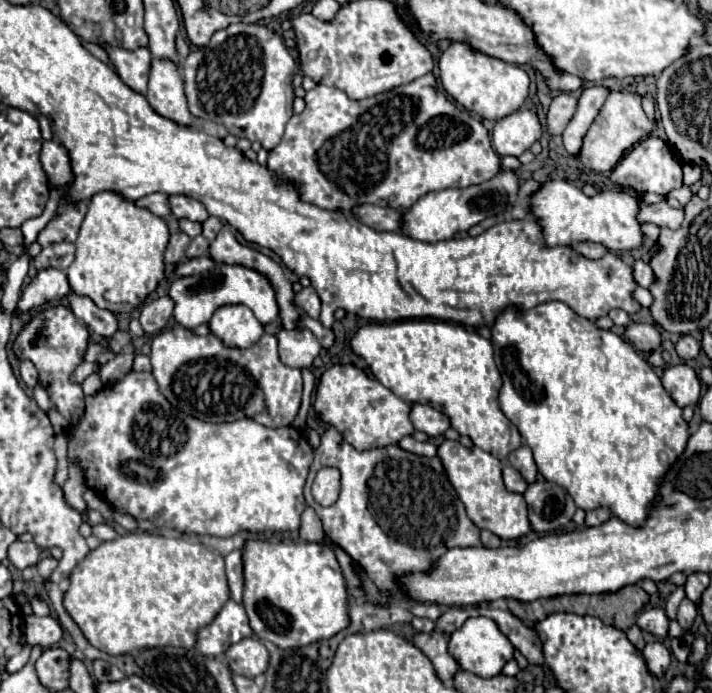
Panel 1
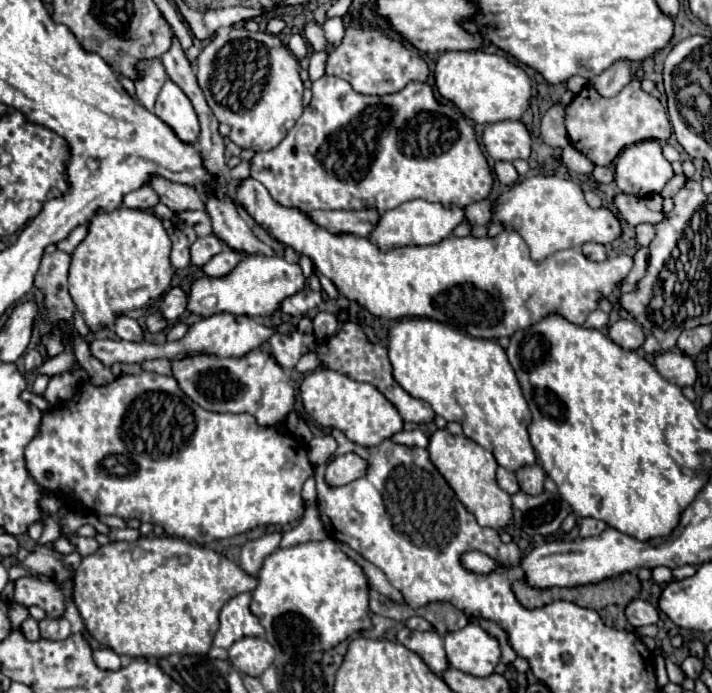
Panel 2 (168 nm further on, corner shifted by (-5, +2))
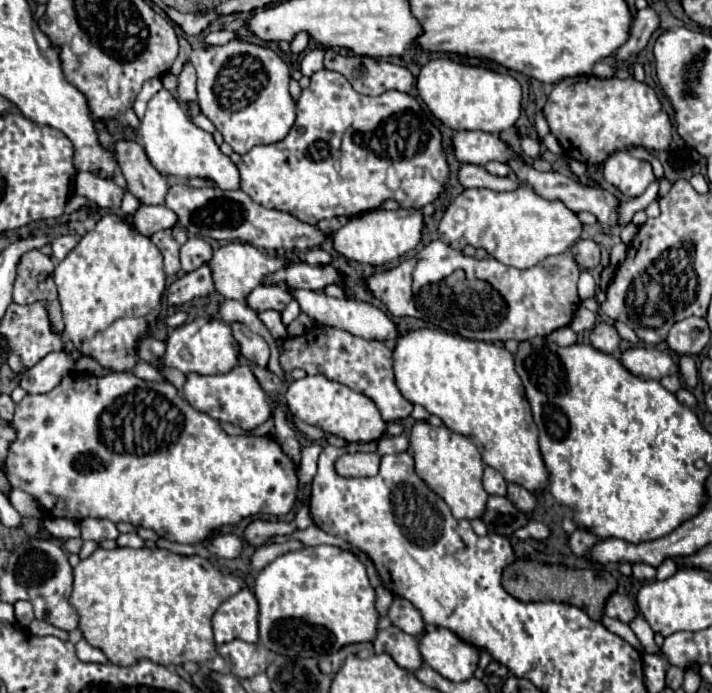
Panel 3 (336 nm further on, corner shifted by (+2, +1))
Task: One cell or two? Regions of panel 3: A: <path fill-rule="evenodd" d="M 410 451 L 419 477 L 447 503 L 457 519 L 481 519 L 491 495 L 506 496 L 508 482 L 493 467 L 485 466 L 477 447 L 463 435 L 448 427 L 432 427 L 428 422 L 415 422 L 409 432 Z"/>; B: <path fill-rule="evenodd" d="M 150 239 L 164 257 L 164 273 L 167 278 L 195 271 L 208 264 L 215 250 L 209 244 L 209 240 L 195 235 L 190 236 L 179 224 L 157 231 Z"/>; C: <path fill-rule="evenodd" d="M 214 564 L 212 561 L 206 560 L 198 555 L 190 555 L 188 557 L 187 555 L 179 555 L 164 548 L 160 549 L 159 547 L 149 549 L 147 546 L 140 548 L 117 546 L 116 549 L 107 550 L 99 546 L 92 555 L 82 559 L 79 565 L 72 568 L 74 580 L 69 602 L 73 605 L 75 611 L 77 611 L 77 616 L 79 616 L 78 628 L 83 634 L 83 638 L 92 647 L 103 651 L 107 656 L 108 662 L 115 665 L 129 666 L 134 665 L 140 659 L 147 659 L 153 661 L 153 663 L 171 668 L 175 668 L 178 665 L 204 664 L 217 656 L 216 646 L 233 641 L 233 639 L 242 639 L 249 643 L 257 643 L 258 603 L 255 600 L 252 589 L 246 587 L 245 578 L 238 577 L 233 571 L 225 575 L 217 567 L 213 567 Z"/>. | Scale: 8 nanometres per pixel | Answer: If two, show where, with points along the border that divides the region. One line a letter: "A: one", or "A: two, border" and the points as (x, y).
A: two, border (486, 466), (483, 470), (481, 482), (482, 487), (489, 496)
B: two, border (189, 235), (179, 249), (181, 272)
C: two, border (246, 587), (229, 596), (214, 611), (211, 617), (211, 629), (213, 641), (216, 645)

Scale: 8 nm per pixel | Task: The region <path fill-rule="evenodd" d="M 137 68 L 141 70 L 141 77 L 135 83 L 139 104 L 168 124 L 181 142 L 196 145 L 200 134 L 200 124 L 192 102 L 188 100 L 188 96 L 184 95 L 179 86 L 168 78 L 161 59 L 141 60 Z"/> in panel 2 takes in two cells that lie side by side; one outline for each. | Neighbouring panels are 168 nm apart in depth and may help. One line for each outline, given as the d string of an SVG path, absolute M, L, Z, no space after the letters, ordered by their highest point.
M161 59L141 60L137 68L141 70L141 77L135 83L137 100L150 113L153 113L156 97L169 78Z
M166 80L156 97L153 114L168 124L181 142L196 145L200 124L192 102L172 80Z

